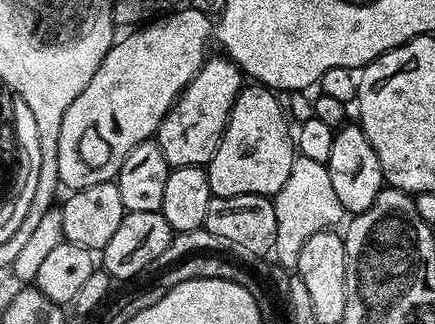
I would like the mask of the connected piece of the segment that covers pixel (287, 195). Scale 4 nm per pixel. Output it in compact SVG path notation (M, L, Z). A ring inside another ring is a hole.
M298 154L292 164L292 172L288 172L288 180L284 180L284 188L273 195L276 208L276 240L272 251L284 269L293 271L300 260L300 248L316 232L337 227L338 221L344 217L340 200L336 200L336 191L332 189L332 176L328 176L328 168L320 160L308 160L308 156Z

